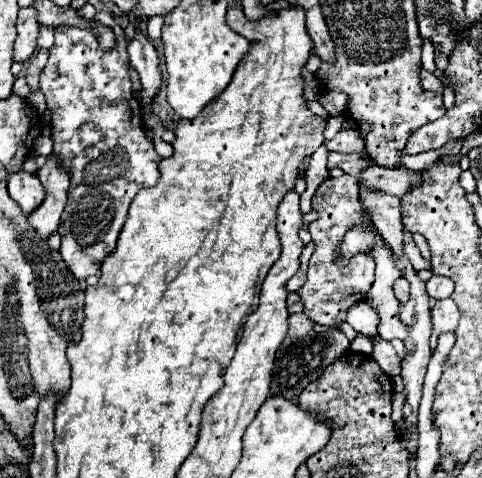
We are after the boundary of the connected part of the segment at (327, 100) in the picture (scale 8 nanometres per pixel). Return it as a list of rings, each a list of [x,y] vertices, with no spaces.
[[[324,92],[319,98],[323,108],[327,110],[330,116],[343,115],[347,108],[347,96],[341,92]]]

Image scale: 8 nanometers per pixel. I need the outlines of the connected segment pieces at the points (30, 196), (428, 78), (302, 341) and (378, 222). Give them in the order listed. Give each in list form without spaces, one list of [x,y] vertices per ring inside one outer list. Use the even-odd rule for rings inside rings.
[[[25,170],[9,174],[7,188],[9,188],[9,196],[19,204],[23,214],[31,214],[33,208],[37,208],[45,198],[45,192],[41,182],[37,180],[37,174],[29,174]]]
[[[421,70],[421,86],[423,86],[425,90],[433,90],[433,92],[437,92],[437,94],[443,94],[443,84],[441,84],[441,80],[439,80],[435,74],[427,72],[427,70]]]
[[[303,312],[289,316],[289,332],[283,340],[283,344],[277,350],[275,368],[273,368],[273,380],[271,380],[271,392],[281,394],[289,400],[297,400],[301,390],[317,380],[321,372],[339,356],[345,356],[349,352],[349,340],[339,328],[325,328],[321,324],[313,324]]]
[[[361,192],[361,198],[365,200],[365,206],[371,212],[373,224],[377,232],[383,236],[383,240],[389,244],[389,248],[403,256],[403,224],[401,224],[401,200],[387,194],[375,194],[375,192]]]

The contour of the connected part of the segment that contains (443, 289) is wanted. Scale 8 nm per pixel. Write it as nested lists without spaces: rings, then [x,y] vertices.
[[[431,276],[427,282],[427,294],[431,298],[451,298],[453,294],[453,280],[445,276]]]

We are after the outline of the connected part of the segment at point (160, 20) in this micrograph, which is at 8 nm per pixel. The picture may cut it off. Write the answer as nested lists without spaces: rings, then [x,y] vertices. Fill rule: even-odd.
[[[154,16],[147,21],[147,35],[152,39],[160,39],[162,27],[164,25],[164,17]]]

